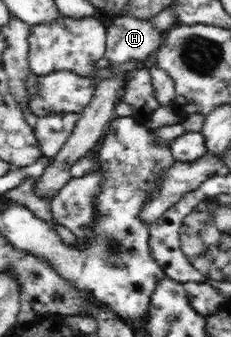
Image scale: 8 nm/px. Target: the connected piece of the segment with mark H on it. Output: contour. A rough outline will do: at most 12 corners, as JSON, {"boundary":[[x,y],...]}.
{"boundary":[[115,16],[108,68],[150,61],[164,33],[150,19]]}

